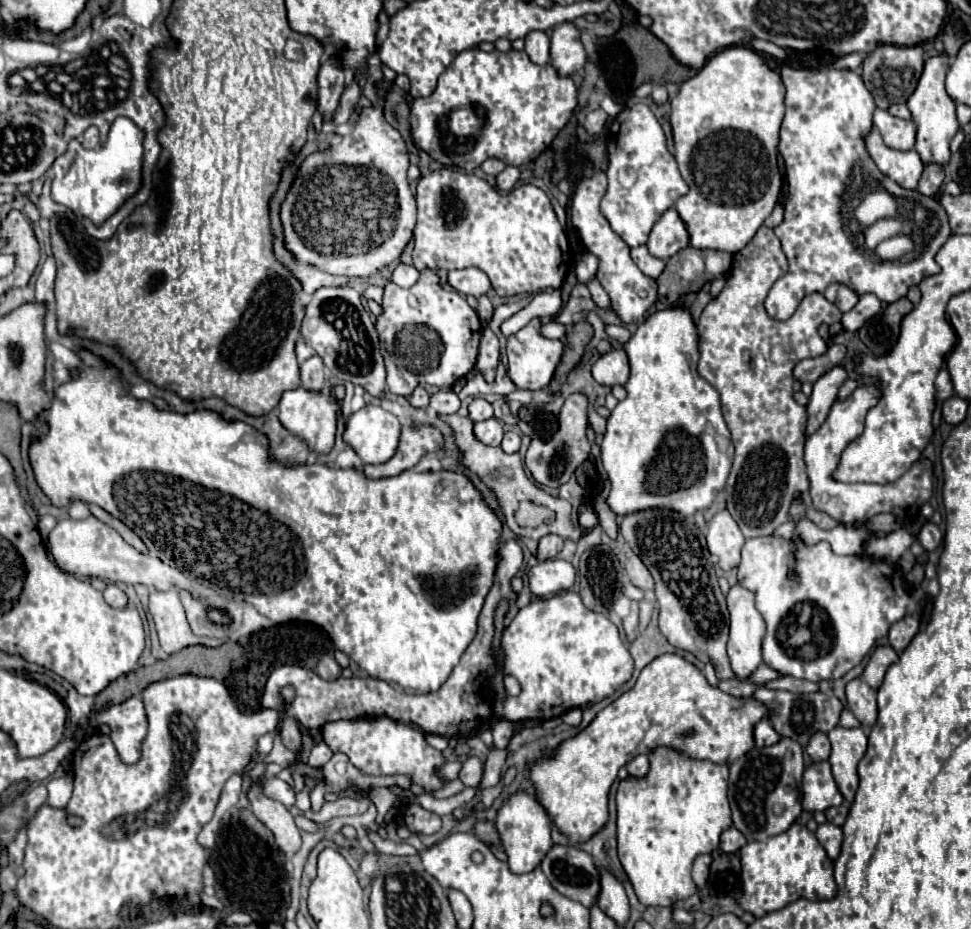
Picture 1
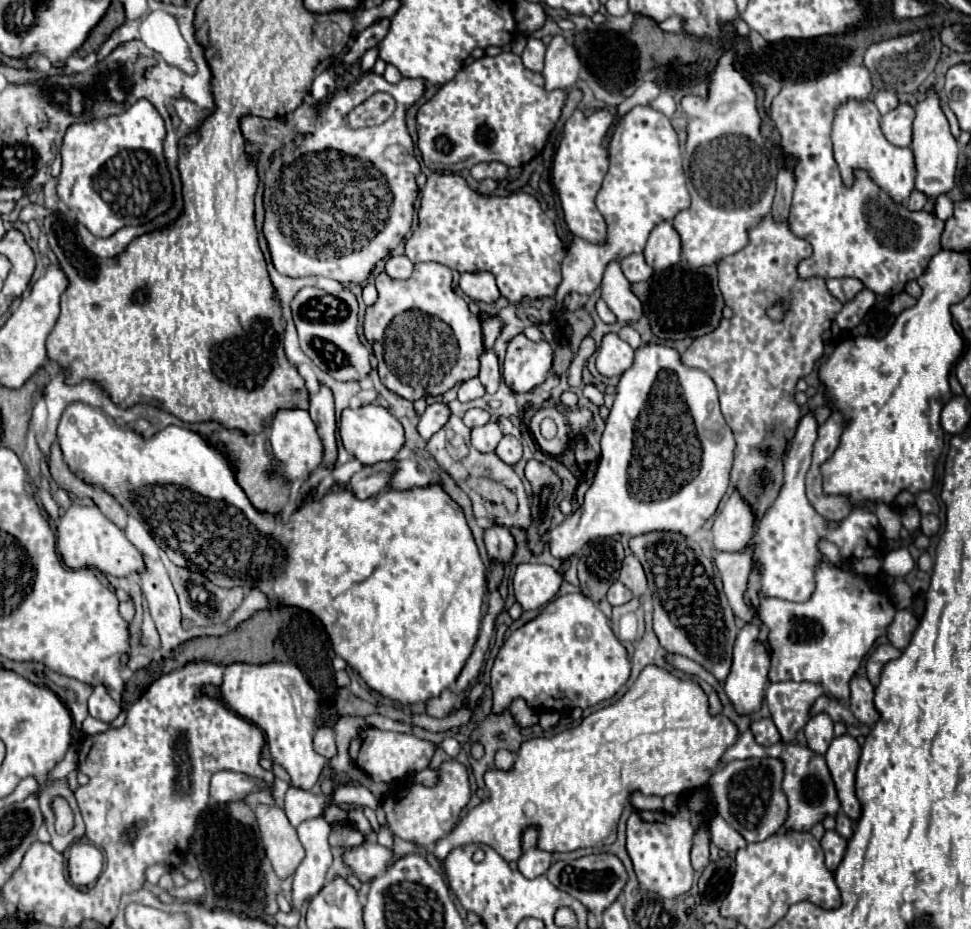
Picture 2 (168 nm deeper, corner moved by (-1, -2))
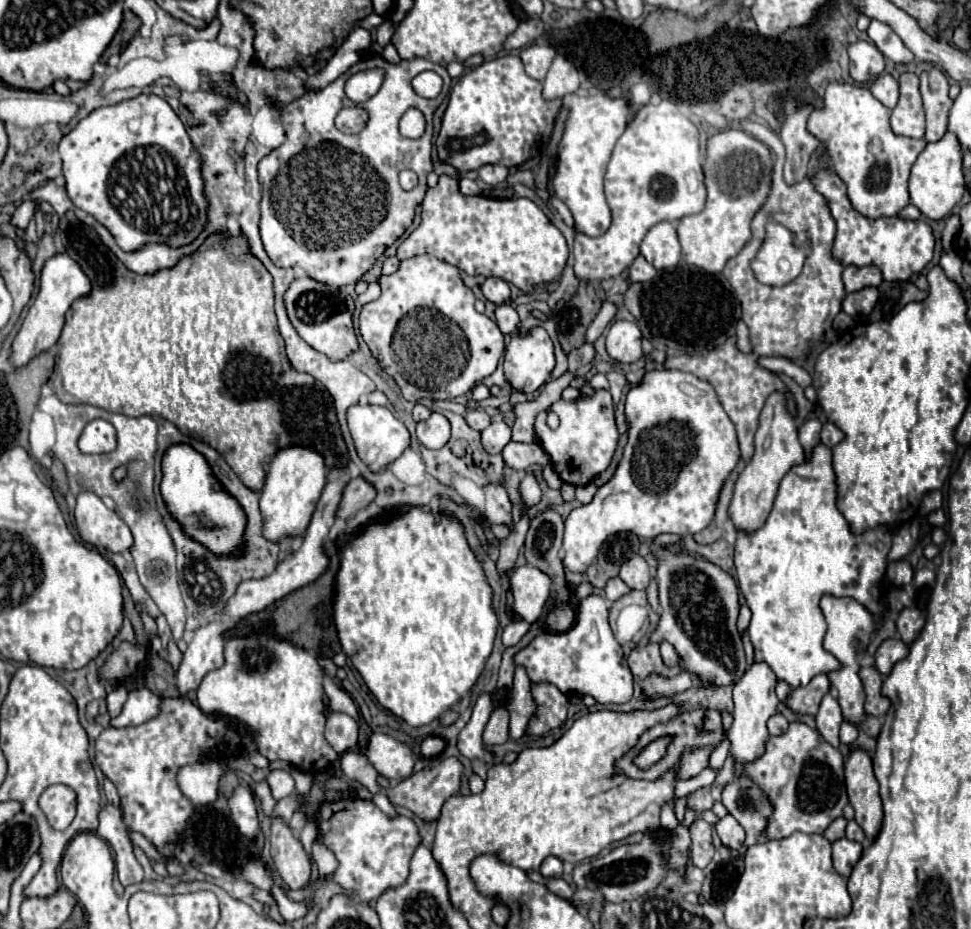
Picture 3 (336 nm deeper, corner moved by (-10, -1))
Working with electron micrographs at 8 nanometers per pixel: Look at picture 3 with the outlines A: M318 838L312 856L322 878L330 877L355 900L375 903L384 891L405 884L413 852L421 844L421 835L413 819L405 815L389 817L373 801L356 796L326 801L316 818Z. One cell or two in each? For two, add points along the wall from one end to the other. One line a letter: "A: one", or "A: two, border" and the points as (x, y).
A: two, border (318, 837), (318, 840), (334, 856), (337, 862), (330, 876)

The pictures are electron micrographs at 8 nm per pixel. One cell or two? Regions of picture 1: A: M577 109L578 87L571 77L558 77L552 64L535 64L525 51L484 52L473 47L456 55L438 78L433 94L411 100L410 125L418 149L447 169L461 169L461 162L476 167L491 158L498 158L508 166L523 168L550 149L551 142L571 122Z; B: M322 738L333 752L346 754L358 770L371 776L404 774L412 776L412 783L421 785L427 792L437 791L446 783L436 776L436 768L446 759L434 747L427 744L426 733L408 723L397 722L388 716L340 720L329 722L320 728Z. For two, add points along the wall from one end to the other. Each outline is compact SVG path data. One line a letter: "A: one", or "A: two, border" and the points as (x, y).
A: one
B: one

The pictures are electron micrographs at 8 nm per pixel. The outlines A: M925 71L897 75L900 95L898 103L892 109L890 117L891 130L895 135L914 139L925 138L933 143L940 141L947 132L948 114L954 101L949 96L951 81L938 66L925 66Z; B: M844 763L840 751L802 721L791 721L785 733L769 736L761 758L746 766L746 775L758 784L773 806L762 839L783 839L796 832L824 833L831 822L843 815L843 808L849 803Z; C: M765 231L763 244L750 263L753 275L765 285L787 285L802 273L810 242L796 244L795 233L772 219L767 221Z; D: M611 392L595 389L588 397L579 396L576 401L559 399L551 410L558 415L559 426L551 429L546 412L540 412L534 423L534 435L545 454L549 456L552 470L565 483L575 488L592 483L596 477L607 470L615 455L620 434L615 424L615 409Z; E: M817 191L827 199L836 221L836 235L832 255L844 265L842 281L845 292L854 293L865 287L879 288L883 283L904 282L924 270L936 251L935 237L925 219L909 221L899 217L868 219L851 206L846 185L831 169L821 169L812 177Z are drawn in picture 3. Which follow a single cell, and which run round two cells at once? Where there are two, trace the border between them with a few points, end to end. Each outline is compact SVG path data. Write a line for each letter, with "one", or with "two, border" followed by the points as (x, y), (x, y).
A: two, border (918, 73), (918, 89), (925, 116), (924, 137)
B: one
C: one
D: one
E: two, border (844, 267), (849, 264), (857, 266), (873, 264), (881, 272), (885, 282)

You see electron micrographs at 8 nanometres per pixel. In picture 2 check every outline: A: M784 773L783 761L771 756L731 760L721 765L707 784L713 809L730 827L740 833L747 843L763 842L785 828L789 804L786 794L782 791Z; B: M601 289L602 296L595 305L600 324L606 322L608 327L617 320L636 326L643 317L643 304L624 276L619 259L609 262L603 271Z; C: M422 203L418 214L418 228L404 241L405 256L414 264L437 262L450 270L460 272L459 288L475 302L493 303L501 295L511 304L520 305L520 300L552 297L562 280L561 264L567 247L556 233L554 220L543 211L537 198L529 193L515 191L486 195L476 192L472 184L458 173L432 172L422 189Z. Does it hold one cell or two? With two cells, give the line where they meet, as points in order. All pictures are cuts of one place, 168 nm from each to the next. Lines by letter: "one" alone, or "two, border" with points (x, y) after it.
A: one
B: two, border (601, 297), (608, 308), (617, 319)
C: two, border (461, 273), (463, 271), (488, 271), (493, 276), (501, 294)

